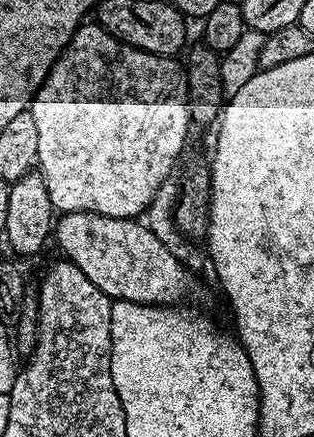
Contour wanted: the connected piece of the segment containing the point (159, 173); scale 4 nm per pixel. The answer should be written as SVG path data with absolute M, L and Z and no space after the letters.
M97 22L80 24L78 32L67 43L67 49L57 58L45 82L39 87L29 109L33 123L37 125L37 170L45 178L45 186L49 189L49 202L56 213L64 212L96 212L109 218L139 218L146 213L147 207L154 200L157 190L168 183L171 171L187 144L187 130L192 125L191 106L187 103L187 77L185 68L178 59L169 56L149 54L140 48L131 48L121 43L113 34L109 34Z

